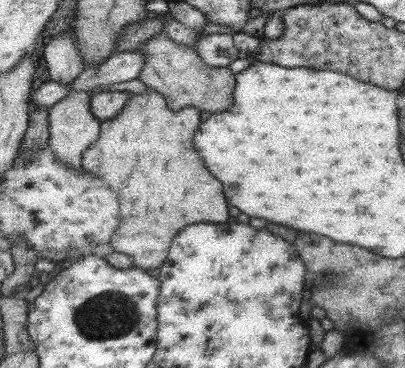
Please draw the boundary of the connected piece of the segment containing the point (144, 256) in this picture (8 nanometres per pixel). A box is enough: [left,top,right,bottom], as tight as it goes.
[83,88,228,271]

